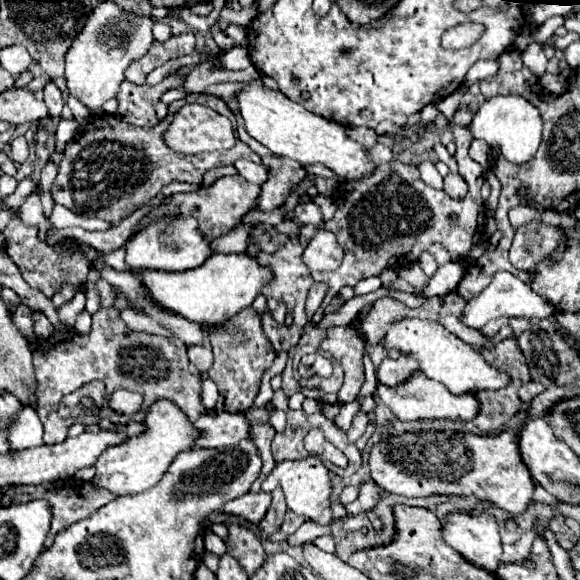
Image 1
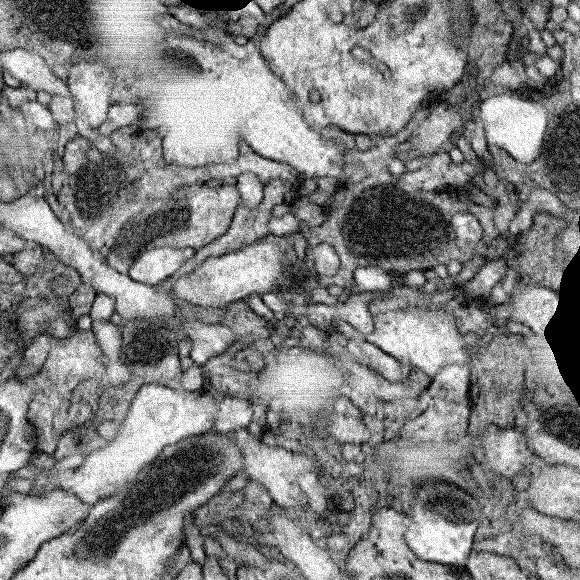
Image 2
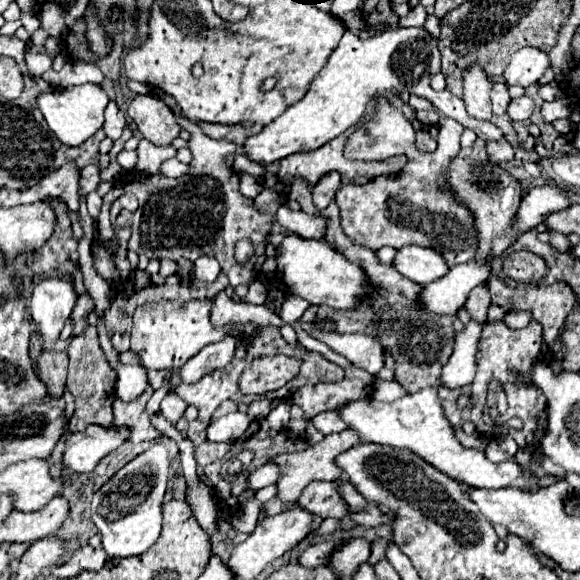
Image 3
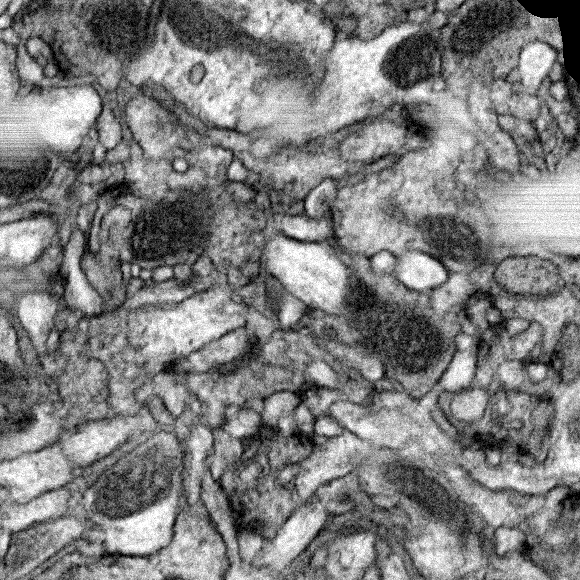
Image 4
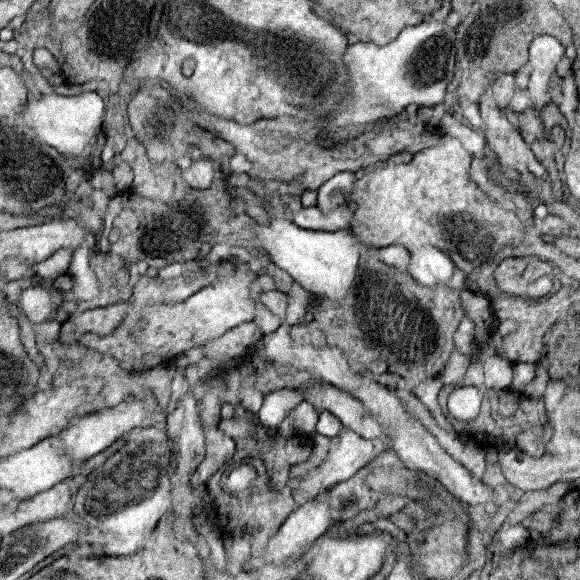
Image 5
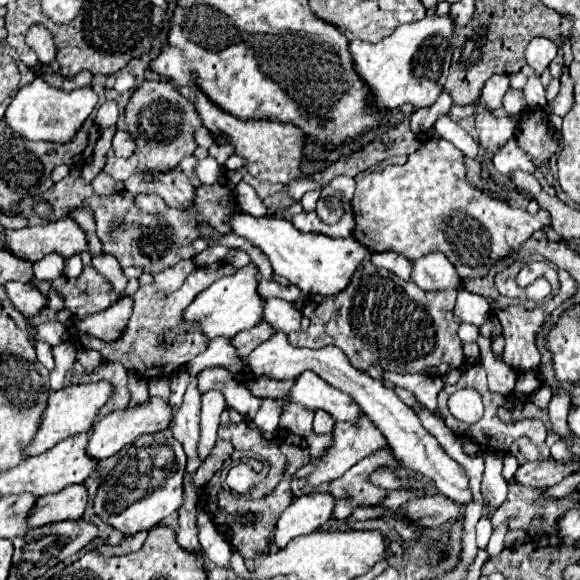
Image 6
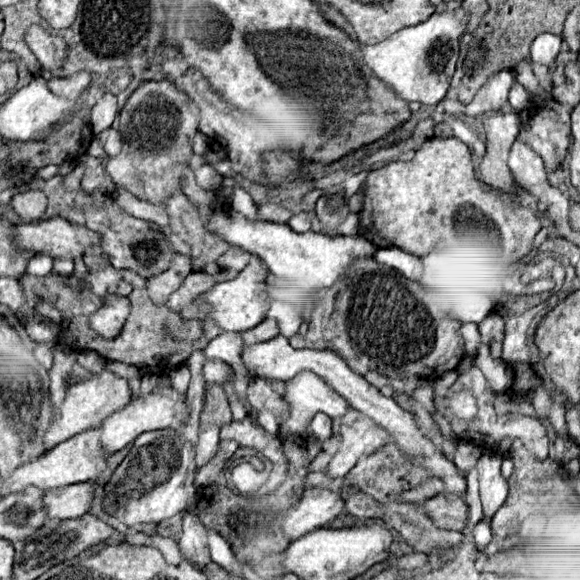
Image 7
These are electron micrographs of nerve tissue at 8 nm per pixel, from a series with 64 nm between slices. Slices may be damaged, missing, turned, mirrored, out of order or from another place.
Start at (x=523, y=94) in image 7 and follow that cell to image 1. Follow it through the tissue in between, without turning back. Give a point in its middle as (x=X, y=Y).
(x=16, y=106)

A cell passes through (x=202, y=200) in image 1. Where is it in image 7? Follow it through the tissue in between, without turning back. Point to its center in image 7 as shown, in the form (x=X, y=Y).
(x=429, y=203)

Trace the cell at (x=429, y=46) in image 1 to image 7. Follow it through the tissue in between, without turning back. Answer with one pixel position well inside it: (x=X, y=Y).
(x=274, y=52)

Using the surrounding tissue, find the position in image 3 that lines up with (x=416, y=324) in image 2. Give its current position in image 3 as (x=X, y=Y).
(x=167, y=322)

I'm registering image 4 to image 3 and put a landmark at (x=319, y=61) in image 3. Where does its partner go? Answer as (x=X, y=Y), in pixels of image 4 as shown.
(x=311, y=65)

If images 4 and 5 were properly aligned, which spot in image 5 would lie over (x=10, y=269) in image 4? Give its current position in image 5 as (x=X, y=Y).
(x=20, y=267)

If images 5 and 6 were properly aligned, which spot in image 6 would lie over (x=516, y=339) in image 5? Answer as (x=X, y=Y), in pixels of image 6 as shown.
(x=519, y=344)

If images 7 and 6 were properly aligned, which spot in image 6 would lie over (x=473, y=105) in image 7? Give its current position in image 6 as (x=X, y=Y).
(x=466, y=108)

